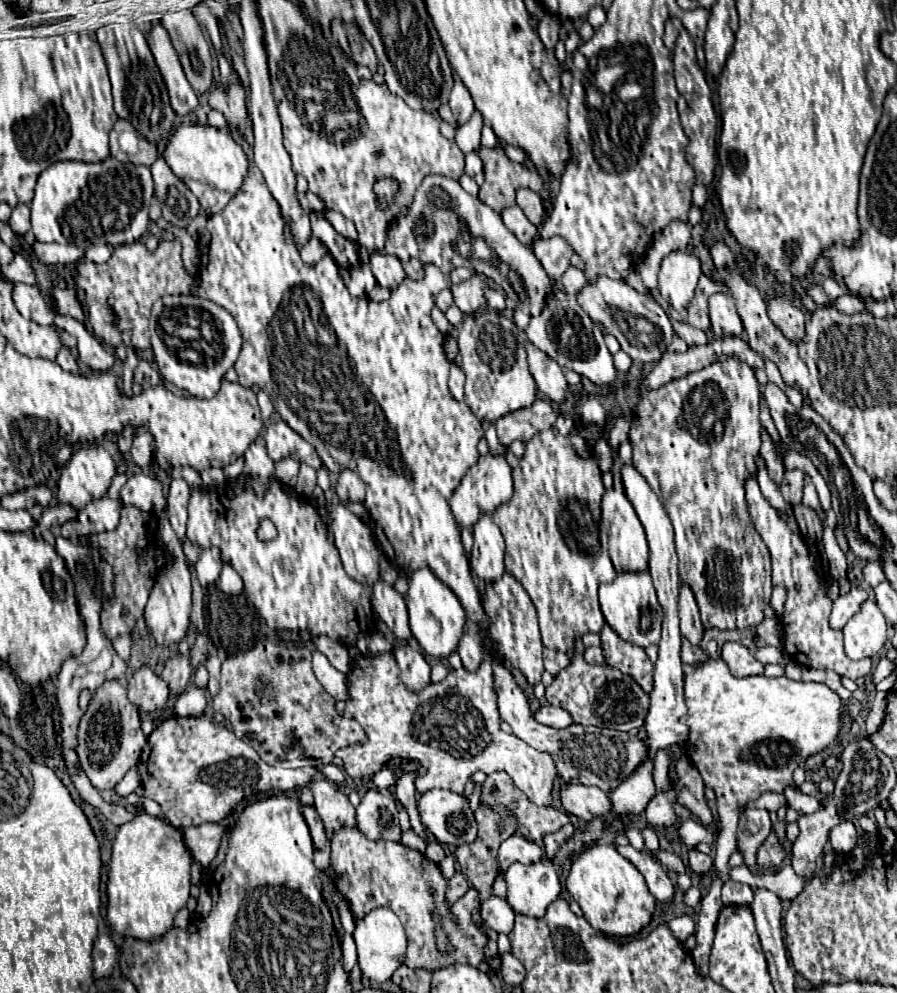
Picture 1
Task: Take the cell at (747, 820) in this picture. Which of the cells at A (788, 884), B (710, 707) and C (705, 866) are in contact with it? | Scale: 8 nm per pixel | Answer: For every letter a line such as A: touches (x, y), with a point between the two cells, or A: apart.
A: touches (748, 867)
B: touches (736, 829)
C: apart

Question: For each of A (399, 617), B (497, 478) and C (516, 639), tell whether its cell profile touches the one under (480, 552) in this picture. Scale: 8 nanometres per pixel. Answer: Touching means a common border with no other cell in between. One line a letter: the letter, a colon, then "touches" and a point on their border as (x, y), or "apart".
A: apart
B: touches (479, 517)
C: touches (497, 579)

